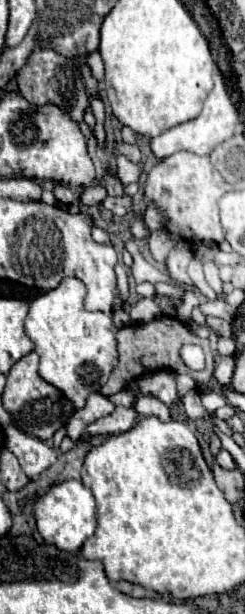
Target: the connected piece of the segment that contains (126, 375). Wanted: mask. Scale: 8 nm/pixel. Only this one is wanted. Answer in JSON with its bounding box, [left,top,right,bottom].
[101,316,211,396]

